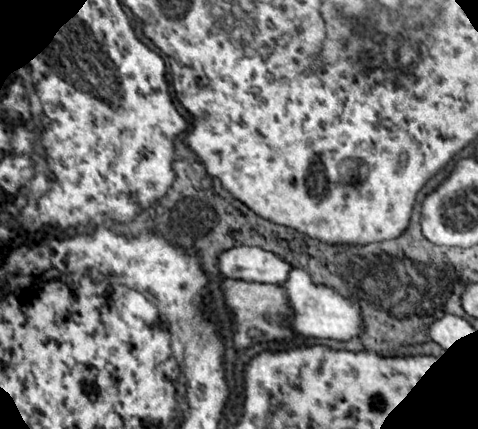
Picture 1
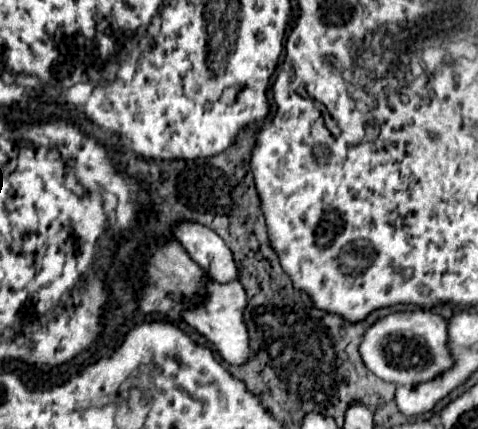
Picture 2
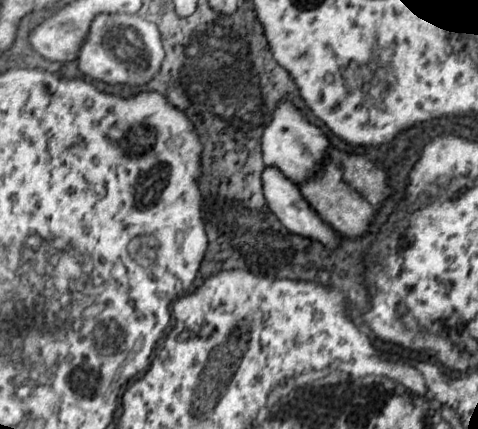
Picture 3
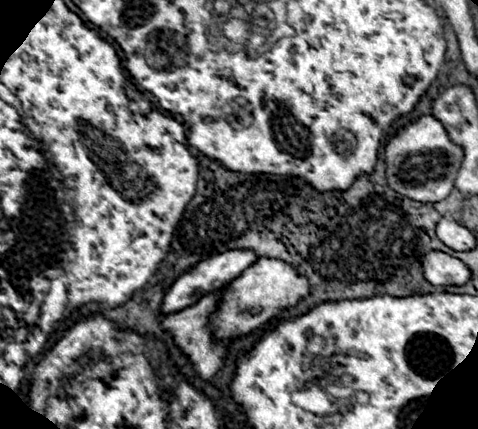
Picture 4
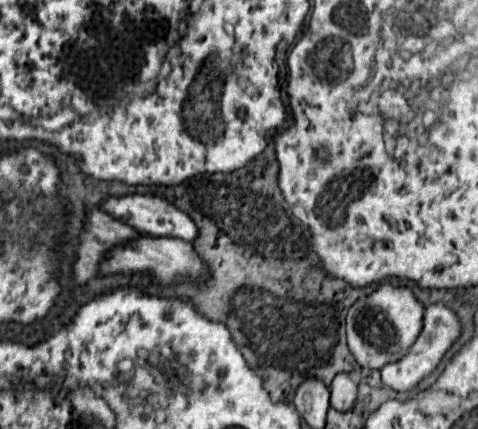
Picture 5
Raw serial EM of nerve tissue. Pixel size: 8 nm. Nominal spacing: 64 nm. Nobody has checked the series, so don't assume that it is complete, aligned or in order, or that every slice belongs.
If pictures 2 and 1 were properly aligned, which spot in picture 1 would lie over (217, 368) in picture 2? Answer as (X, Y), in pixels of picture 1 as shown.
(322, 345)

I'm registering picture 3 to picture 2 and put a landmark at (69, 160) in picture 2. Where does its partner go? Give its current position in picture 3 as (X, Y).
(387, 314)

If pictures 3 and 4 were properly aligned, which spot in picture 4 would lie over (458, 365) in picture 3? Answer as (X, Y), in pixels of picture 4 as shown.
(25, 371)

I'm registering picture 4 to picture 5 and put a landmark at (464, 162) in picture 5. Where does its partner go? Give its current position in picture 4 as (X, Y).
(327, 1)

